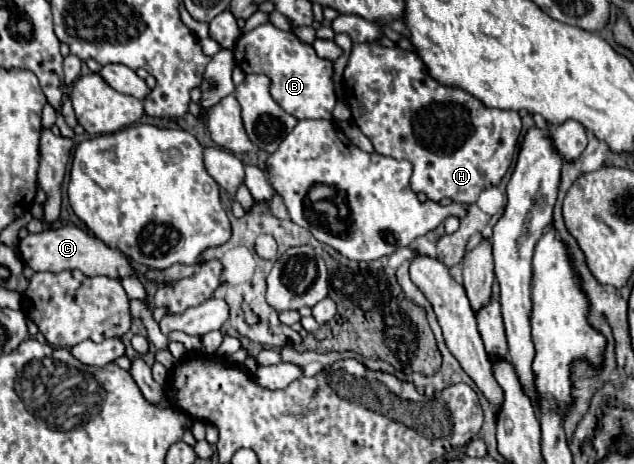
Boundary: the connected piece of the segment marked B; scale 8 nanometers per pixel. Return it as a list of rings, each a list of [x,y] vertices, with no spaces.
[[[263,23],[241,35],[233,53],[235,63],[245,73],[263,73],[271,79],[271,95],[289,115],[297,119],[333,119],[333,107],[338,100],[331,81],[333,63],[319,59],[315,49],[301,43],[293,33]]]

